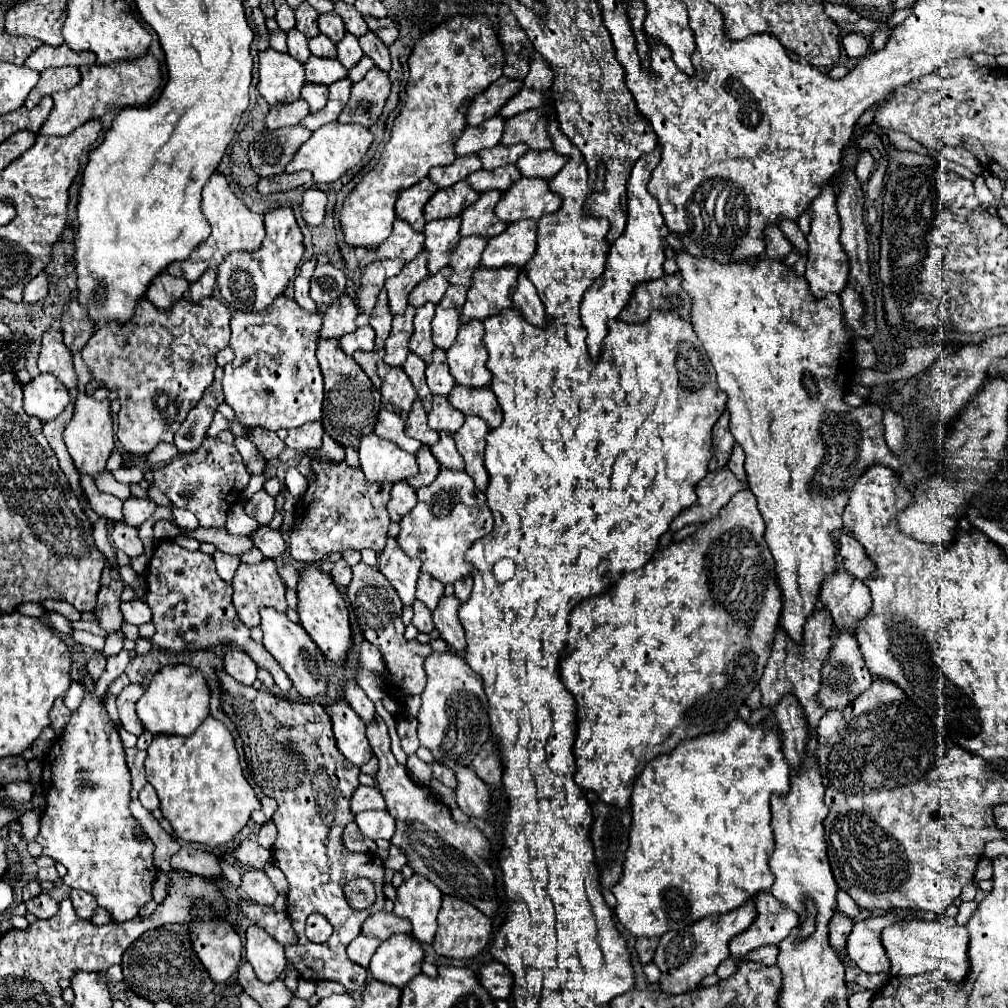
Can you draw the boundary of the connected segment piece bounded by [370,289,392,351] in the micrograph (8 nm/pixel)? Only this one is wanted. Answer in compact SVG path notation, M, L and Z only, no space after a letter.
M382 289L380 295L378 295L378 303L376 303L376 307L374 307L372 315L370 315L370 325L376 331L376 347L374 347L374 351L384 349L384 341L390 335L390 323L392 323L392 315L390 315L390 309L388 309L386 291Z

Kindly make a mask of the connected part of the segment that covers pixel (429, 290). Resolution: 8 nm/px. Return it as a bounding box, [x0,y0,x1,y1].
[408,269,450,309]

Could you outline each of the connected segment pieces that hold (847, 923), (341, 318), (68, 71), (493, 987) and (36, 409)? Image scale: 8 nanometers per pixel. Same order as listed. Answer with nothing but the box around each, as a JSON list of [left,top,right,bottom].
[[830,911,854,955],[320,295,358,341],[26,67,80,109],[480,961,514,999],[24,373,68,423]]

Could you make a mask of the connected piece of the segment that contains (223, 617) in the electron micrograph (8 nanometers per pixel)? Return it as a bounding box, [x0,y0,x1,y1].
[146,541,292,693]

